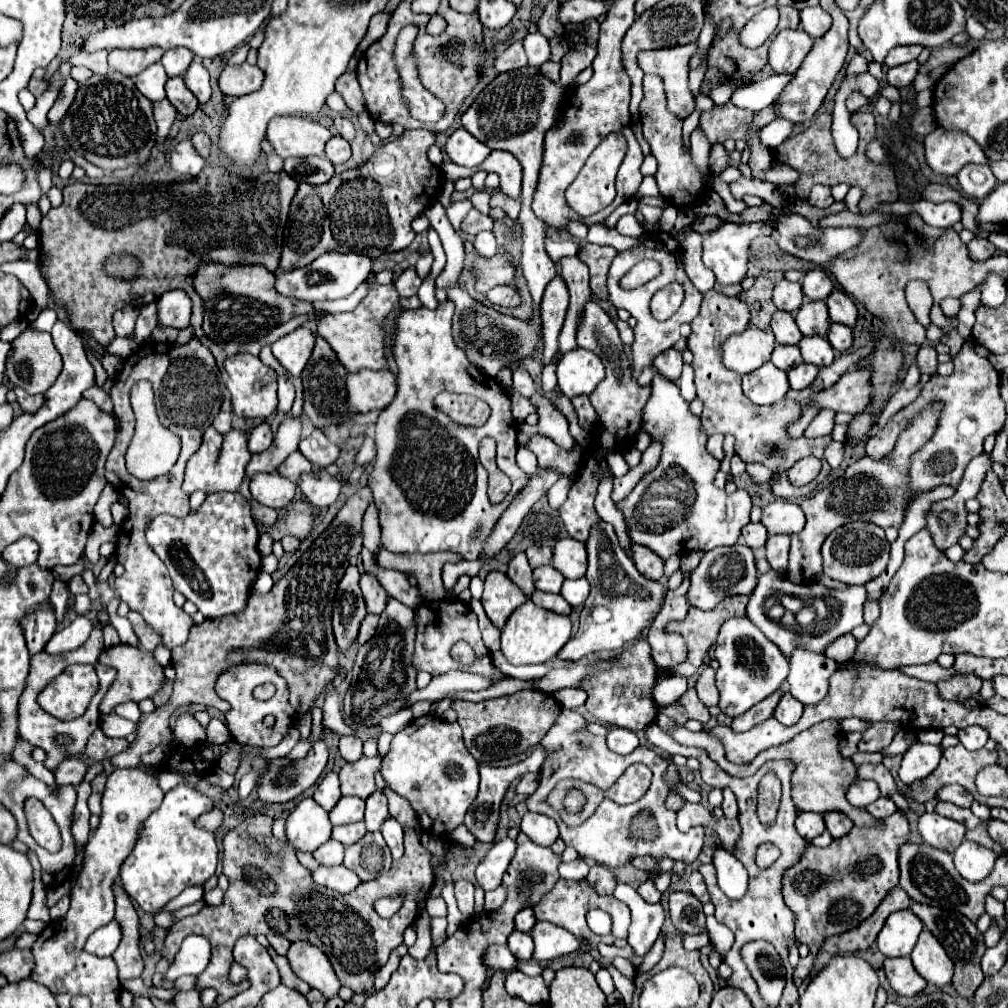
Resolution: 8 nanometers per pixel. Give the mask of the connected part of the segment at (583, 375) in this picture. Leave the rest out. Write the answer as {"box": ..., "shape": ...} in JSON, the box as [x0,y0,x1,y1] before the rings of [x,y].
{"box":[556,348,604,398],"shape":[[[574,348],[560,358],[556,376],[558,390],[564,396],[574,398],[580,394],[590,394],[596,388],[596,384],[604,378],[604,364],[594,352]]]}

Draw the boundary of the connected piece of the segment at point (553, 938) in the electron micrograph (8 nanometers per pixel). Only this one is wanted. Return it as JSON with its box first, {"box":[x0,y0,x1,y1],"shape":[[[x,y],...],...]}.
{"box":[530,922,580,960],"shape":[[[536,922],[530,934],[532,934],[534,946],[536,946],[536,950],[534,950],[536,960],[552,960],[552,958],[570,954],[580,948],[580,940],[558,924]]]}

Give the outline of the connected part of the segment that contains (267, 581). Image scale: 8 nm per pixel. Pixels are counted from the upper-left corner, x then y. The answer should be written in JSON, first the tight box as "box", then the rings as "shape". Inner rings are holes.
{"box":[252,572,274,594],"shape":[[[260,572],[258,574],[258,578],[256,578],[256,582],[254,582],[254,586],[252,586],[252,594],[268,594],[270,592],[270,588],[272,588],[272,584],[274,584],[274,580],[272,580],[272,576],[270,574],[266,574],[266,572]]]}

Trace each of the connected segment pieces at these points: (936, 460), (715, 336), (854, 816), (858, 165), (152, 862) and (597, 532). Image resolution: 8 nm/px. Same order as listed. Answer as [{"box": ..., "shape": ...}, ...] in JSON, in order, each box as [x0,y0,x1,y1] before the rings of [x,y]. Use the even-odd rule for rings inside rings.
[{"box":[866,342,1006,494],"shape":[[[966,342],[962,346],[960,354],[954,358],[954,374],[950,374],[950,376],[934,374],[924,384],[920,396],[912,404],[902,408],[898,414],[894,414],[882,430],[878,430],[874,436],[868,438],[866,454],[876,460],[882,460],[886,454],[890,454],[894,448],[894,442],[898,438],[898,432],[904,430],[904,424],[908,424],[910,418],[914,416],[914,412],[920,412],[932,400],[942,400],[944,412],[942,412],[938,430],[932,436],[932,440],[928,444],[924,444],[924,448],[920,448],[920,452],[916,452],[916,456],[912,456],[912,468],[910,468],[912,494],[932,490],[940,484],[958,486],[966,464],[984,452],[982,444],[984,444],[986,436],[1000,432],[1002,424],[1006,420],[1006,404],[1000,396],[1000,374],[988,362],[988,358],[980,358],[972,350],[972,342]]]},{"box":[688,290,832,498],"shape":[[[716,290],[708,292],[708,296],[704,296],[702,308],[698,318],[690,324],[692,326],[692,334],[688,336],[688,348],[694,354],[692,360],[692,368],[694,368],[694,382],[696,382],[696,390],[698,390],[698,398],[704,402],[704,412],[700,416],[702,420],[702,428],[706,434],[732,434],[736,438],[734,444],[734,452],[746,462],[760,462],[764,466],[768,466],[772,472],[782,472],[780,480],[772,486],[772,492],[780,498],[798,498],[798,496],[806,496],[810,490],[814,490],[814,486],[824,480],[830,474],[830,466],[824,464],[822,472],[818,474],[818,478],[806,486],[792,486],[788,476],[784,472],[788,472],[794,462],[798,462],[800,458],[806,456],[816,456],[822,458],[822,452],[826,448],[826,444],[832,440],[830,436],[822,436],[822,438],[790,438],[786,436],[786,424],[794,422],[796,418],[800,418],[800,408],[796,408],[794,400],[778,400],[776,404],[770,406],[756,406],[752,404],[740,386],[740,374],[728,370],[722,364],[722,344],[724,340],[728,340],[728,336],[742,332],[744,328],[748,328],[750,316],[748,316],[748,306],[740,300],[740,298],[726,298],[722,294],[718,294]]]},{"box":[670,720,878,826],"shape":[[[824,720],[820,724],[814,724],[812,728],[800,732],[798,736],[792,738],[792,742],[788,744],[780,744],[776,748],[768,748],[764,752],[760,752],[752,762],[744,764],[744,766],[738,766],[730,760],[726,760],[726,754],[724,754],[724,748],[722,744],[704,734],[704,732],[690,732],[686,728],[680,728],[680,726],[674,726],[670,728],[670,736],[678,742],[678,744],[684,744],[684,746],[696,746],[696,748],[704,748],[710,758],[730,776],[736,776],[736,778],[750,778],[756,774],[756,770],[770,758],[792,758],[794,764],[796,764],[796,770],[794,770],[794,804],[798,810],[806,810],[806,812],[818,812],[818,814],[824,814],[824,812],[830,812],[830,810],[838,810],[838,812],[844,812],[856,826],[876,826],[878,820],[874,820],[874,816],[868,816],[866,810],[858,810],[854,808],[848,800],[846,800],[846,790],[848,786],[856,780],[856,766],[850,758],[844,758],[840,754],[840,738],[842,738],[842,726],[840,726],[842,720]]]},{"box":[776,112,898,216],"shape":[[[854,112],[852,114],[852,124],[856,126],[856,130],[860,132],[860,144],[854,156],[850,158],[842,158],[836,152],[832,134],[830,134],[830,126],[832,126],[832,114],[820,114],[812,126],[808,130],[804,130],[802,134],[782,142],[776,148],[776,160],[792,166],[794,170],[800,172],[800,178],[796,180],[794,188],[796,188],[796,196],[806,200],[812,186],[816,184],[824,184],[824,186],[836,186],[836,184],[848,184],[848,186],[858,186],[862,188],[862,198],[860,198],[860,212],[864,216],[872,214],[878,210],[880,204],[890,204],[898,200],[897,181],[894,178],[894,166],[892,164],[876,164],[872,160],[868,160],[866,156],[866,148],[872,140],[878,140],[878,130],[876,130],[876,122],[874,122],[874,114],[872,112]]]},{"box":[120,772,218,916],"shape":[[[178,772],[178,774],[184,774],[186,782],[180,782],[178,786],[174,786],[172,790],[168,790],[164,794],[164,800],[160,804],[160,808],[156,812],[152,812],[140,826],[140,836],[130,852],[130,856],[124,860],[122,868],[120,868],[120,882],[122,882],[122,888],[128,892],[128,896],[138,902],[138,906],[156,916],[172,898],[176,898],[192,880],[194,884],[204,884],[216,870],[216,864],[218,864],[218,846],[216,846],[216,840],[214,840],[214,834],[212,832],[206,832],[206,830],[200,830],[194,826],[194,818],[198,818],[200,814],[204,812],[210,812],[214,808],[214,802],[202,794],[196,784],[202,780],[200,774],[196,772]]]},{"box":[558,520,664,662],"shape":[[[600,520],[596,526],[590,528],[586,552],[588,552],[586,578],[590,582],[590,596],[584,602],[580,614],[580,630],[558,652],[560,660],[570,662],[576,662],[590,652],[620,650],[628,646],[630,640],[636,640],[640,636],[652,614],[660,610],[660,602],[664,598],[662,586],[654,580],[646,580],[644,576],[640,576],[632,560],[620,548],[612,524]]]}]

